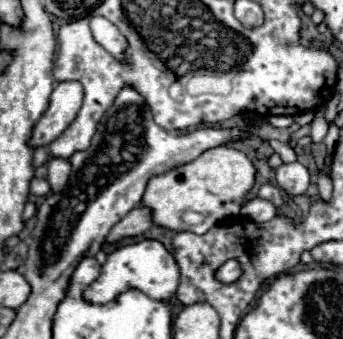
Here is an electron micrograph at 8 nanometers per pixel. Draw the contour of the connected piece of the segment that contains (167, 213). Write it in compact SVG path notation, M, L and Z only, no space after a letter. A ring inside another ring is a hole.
M220 145L204 151L194 161L174 167L162 175L156 175L148 181L142 203L144 207L152 207L152 223L170 231L194 231L196 235L206 233L214 225L218 225L224 217L240 215L240 207L244 203L246 193L254 185L254 165L252 161L238 149L228 145ZM184 213L200 213L204 221L194 227L186 227L182 223Z

